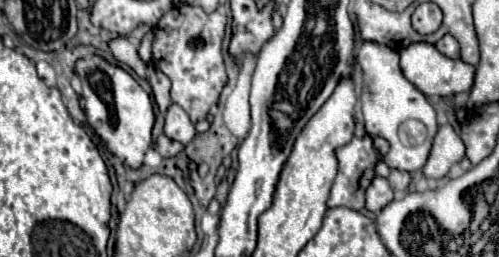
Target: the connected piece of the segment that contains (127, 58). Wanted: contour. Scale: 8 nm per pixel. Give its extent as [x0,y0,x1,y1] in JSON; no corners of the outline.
[110,25,149,76]

